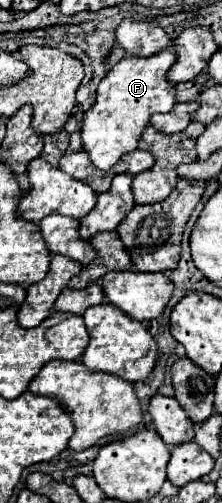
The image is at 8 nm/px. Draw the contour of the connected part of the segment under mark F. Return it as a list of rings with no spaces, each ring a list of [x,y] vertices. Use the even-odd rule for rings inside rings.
[[[164,49],[154,57],[124,57],[114,69],[106,73],[96,89],[96,103],[84,113],[82,143],[98,169],[114,167],[122,155],[138,149],[144,127],[156,111],[170,111],[176,103],[176,89],[166,79],[168,69],[174,65],[176,53]]]

